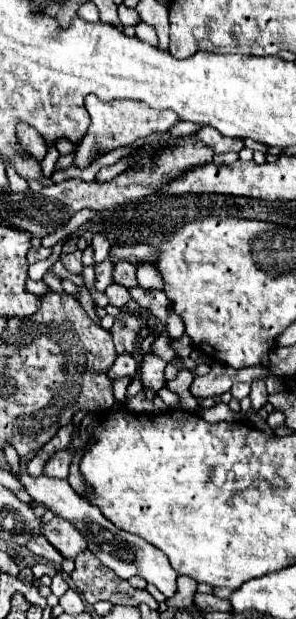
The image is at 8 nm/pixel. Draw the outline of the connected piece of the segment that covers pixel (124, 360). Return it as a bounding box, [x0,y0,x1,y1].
[110,352,136,378]

